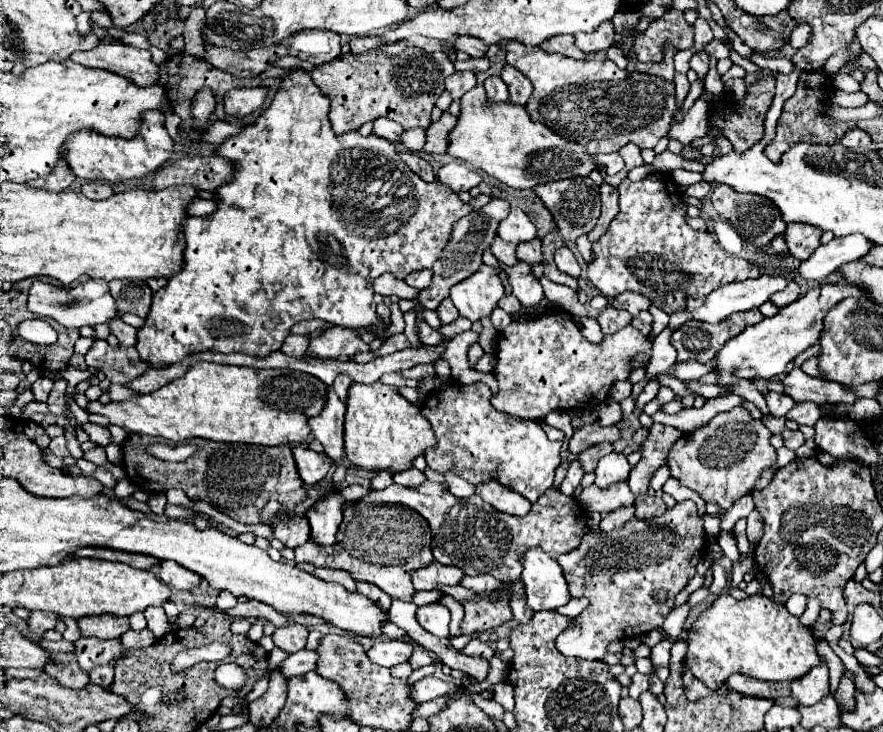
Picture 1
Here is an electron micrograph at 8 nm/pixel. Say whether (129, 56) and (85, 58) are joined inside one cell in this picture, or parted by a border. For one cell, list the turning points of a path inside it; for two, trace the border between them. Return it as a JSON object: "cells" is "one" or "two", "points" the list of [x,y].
{"cells":"one","points":[[109,55]]}

